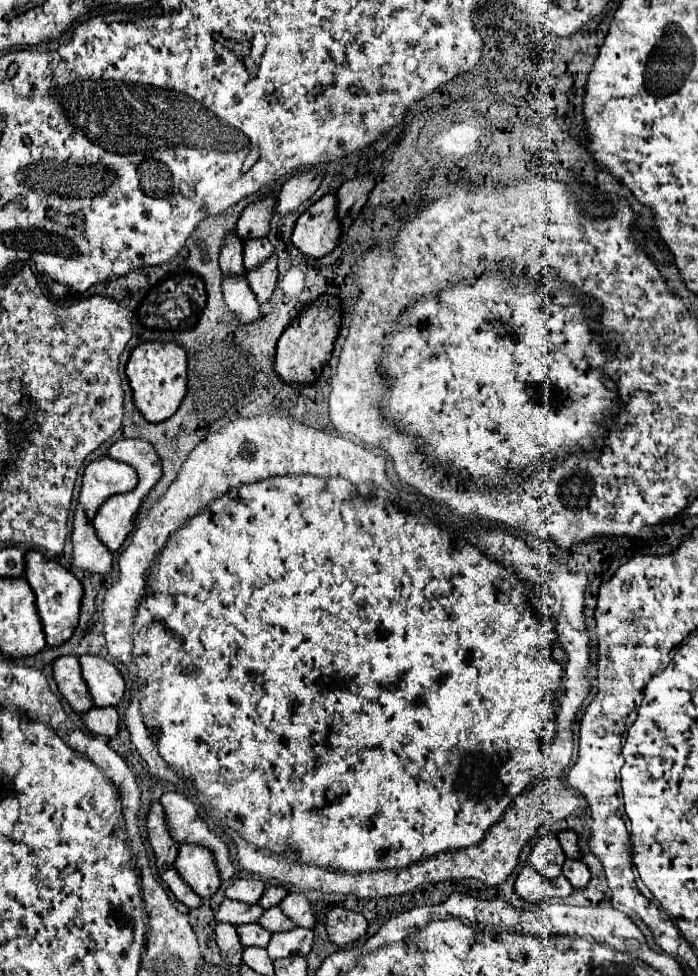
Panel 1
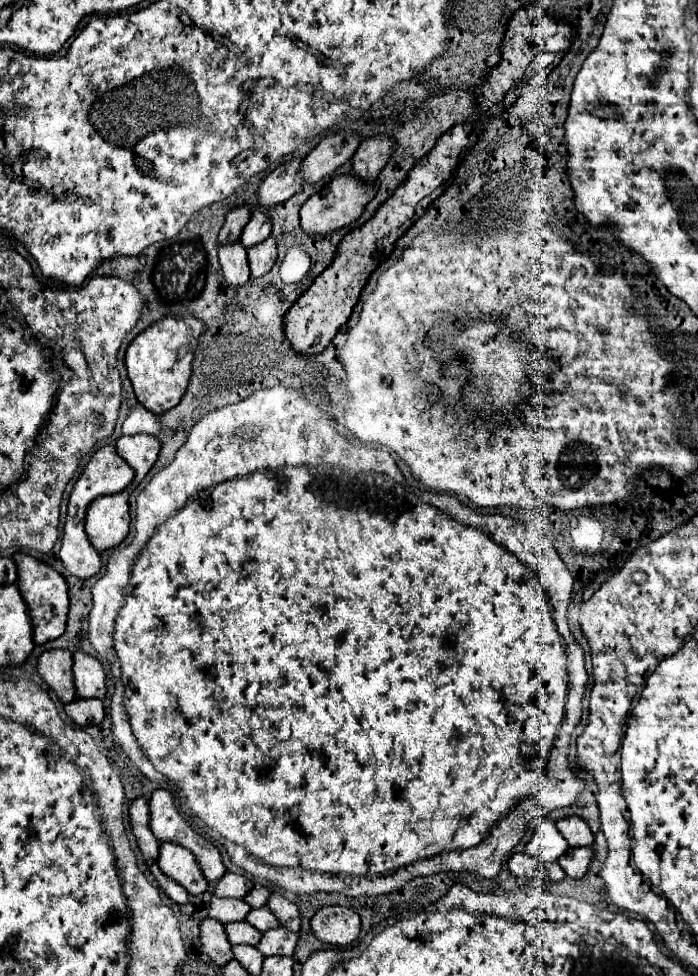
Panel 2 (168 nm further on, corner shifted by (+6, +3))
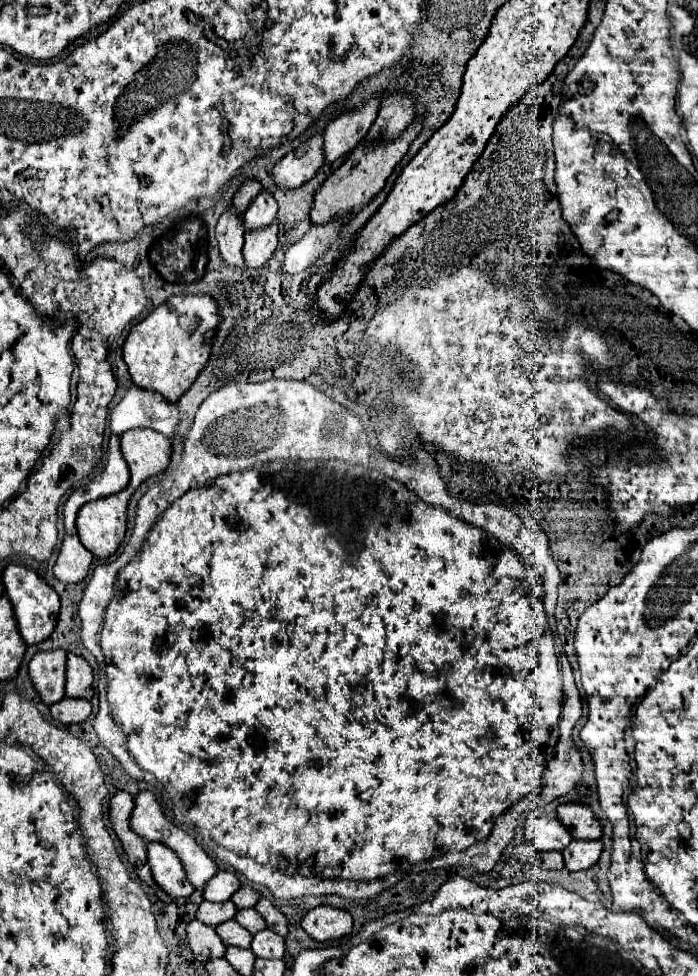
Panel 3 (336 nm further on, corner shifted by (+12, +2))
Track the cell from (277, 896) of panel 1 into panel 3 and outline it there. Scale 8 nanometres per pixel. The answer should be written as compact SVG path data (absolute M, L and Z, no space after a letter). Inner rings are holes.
M240 887L234 895L232 895L232 901L238 909L246 909L246 907L254 907L260 899L260 893L250 889L250 887Z

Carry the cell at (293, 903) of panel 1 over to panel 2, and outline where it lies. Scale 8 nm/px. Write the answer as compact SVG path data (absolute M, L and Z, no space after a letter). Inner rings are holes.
M272 894L266 906L278 918L280 926L284 926L284 928L288 928L292 932L300 930L300 912L298 912L298 906L292 904L290 900L286 900L282 894Z

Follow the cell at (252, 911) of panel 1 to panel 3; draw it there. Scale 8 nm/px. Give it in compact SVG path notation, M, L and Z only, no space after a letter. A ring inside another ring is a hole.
M202 901L198 913L196 913L196 919L206 923L206 925L220 925L224 921L230 921L234 915L236 915L236 905L232 901L226 901L226 903L212 903L212 901Z

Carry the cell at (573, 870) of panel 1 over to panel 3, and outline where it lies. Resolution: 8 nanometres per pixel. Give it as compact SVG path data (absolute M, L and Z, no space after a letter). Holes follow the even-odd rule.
M572 841L564 851L564 865L568 871L590 869L602 853L602 841Z

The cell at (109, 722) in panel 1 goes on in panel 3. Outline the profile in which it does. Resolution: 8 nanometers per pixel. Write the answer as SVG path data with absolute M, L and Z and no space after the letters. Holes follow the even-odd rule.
M64 697L62 701L58 701L56 705L50 707L52 717L60 723L82 723L88 719L88 715L92 713L92 705L86 699L68 699Z

